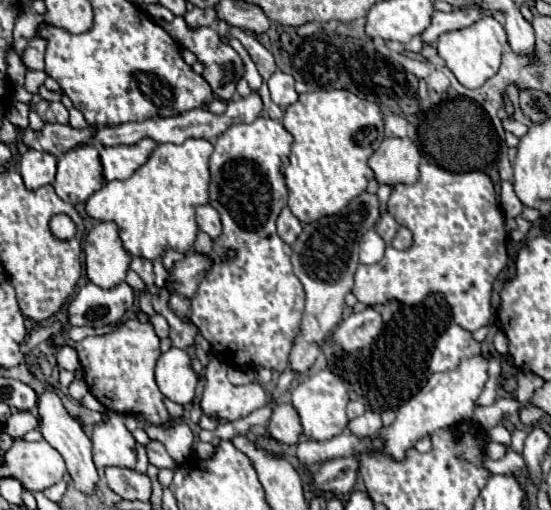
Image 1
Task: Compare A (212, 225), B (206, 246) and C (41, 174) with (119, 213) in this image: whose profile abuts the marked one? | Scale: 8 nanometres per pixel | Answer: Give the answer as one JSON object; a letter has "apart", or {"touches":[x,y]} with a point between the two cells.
{"A":{"touches":[195,217]},"B":{"touches":[194,240]},"C":"apart"}

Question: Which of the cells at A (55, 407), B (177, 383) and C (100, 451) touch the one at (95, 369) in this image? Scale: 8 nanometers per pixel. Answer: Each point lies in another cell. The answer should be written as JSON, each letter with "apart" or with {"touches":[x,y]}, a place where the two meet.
{"A":"apart","B":{"touches":[155,377]},"C":{"touches":[118,412]}}

